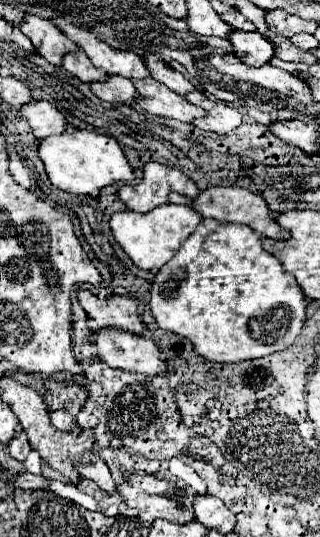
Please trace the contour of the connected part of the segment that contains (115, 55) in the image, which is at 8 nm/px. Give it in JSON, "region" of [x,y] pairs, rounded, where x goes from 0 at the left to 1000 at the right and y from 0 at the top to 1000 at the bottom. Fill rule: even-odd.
{"region":[[[166,37],[166,45],[222,71],[241,86],[266,93],[278,112],[297,119],[297,127],[334,134],[334,138],[372,138],[384,145],[459,145],[466,130],[447,119],[447,112],[416,97],[378,97],[359,89],[341,89],[322,74],[303,74],[278,56],[247,52],[241,45],[216,37]]]}

